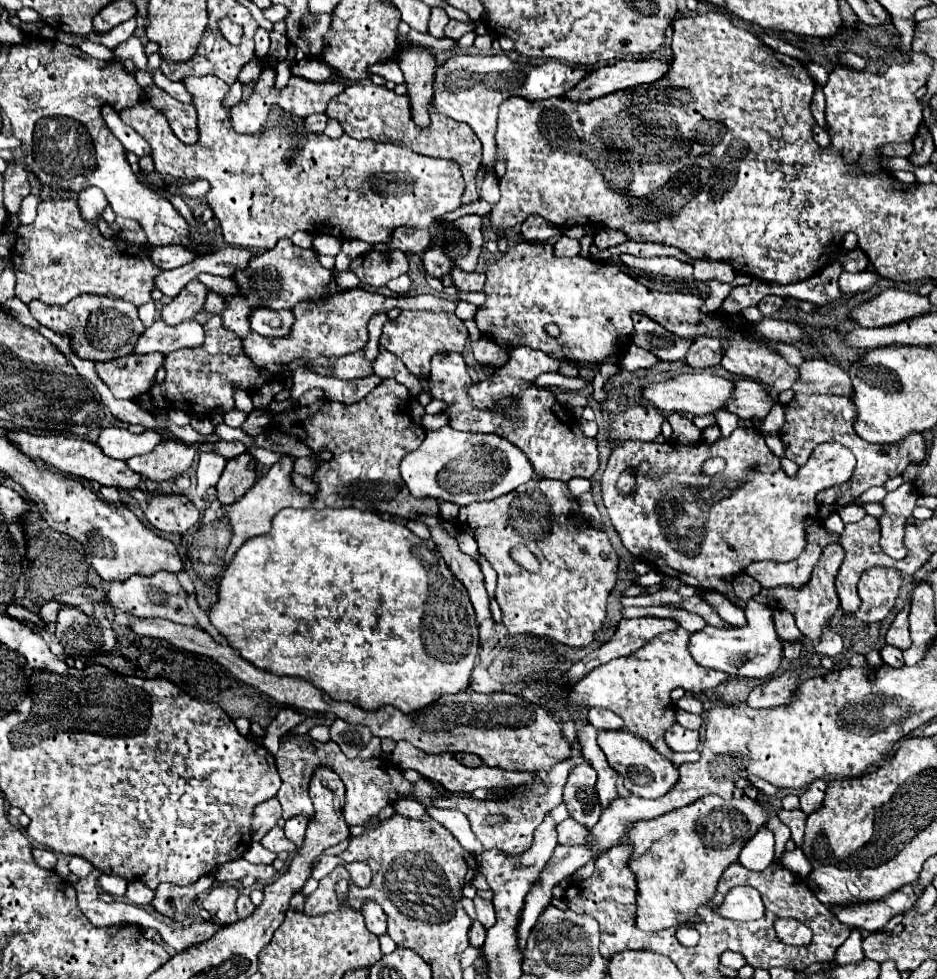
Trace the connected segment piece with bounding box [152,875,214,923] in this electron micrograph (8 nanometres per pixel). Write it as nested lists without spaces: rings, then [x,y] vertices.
[[[204,875],[202,879],[198,879],[196,883],[188,885],[188,887],[180,887],[174,883],[160,883],[156,887],[156,897],[152,901],[152,905],[156,907],[158,913],[172,917],[174,921],[186,921],[186,913],[188,913],[188,905],[196,899],[196,895],[208,891],[214,883],[212,875]]]

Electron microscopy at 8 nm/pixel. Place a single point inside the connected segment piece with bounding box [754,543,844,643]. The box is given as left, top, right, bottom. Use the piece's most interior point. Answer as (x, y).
(814, 605)

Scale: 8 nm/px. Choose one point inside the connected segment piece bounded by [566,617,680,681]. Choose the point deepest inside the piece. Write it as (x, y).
(631, 634)

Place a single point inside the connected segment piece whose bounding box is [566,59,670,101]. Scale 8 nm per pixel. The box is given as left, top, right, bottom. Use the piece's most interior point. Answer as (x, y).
(627, 73)

